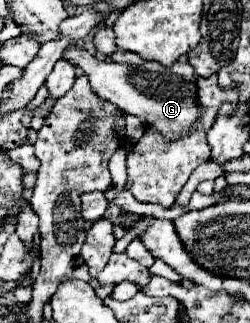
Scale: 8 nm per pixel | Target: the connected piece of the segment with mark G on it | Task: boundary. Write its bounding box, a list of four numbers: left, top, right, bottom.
[64,45,202,139]

